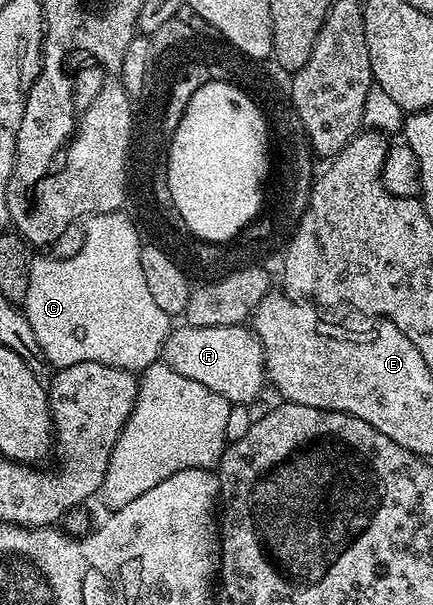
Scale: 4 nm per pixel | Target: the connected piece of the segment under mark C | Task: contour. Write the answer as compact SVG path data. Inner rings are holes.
M91 225L88 226L87 248L80 256L74 259L34 259L30 261L30 287L26 291L26 299L22 306L23 313L28 317L34 335L37 336L41 351L44 353L44 361L52 367L65 369L74 363L86 363L87 361L97 361L130 369L133 371L143 371L147 365L152 365L161 356L164 348L164 340L168 338L170 332L170 315L154 303L154 298L150 296L150 287L146 287L146 275L142 275L142 266L137 260L136 235L132 231L131 225Z

